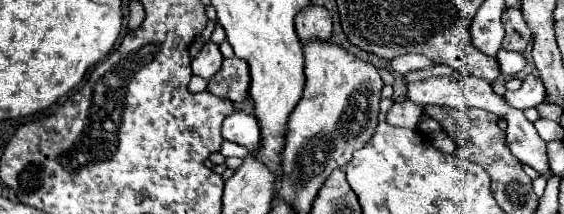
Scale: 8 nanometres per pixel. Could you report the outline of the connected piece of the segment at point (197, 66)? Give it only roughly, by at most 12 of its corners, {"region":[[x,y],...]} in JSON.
{"region":[[207,42],[191,62],[193,74],[205,80],[221,68],[219,46]]}

